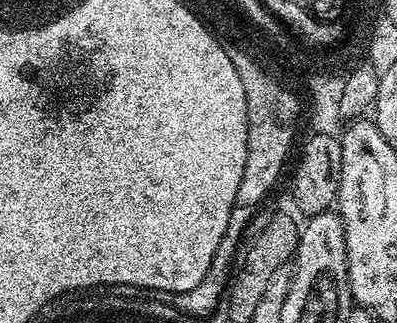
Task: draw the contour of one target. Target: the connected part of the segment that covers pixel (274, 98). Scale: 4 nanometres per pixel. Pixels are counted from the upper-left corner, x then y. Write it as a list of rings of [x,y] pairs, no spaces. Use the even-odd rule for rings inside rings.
[[[234,51],[236,73],[240,73],[240,81],[246,94],[246,112],[248,113],[248,161],[244,165],[244,177],[240,181],[240,189],[236,193],[236,204],[239,207],[254,209],[266,195],[266,190],[277,181],[286,167],[286,158],[295,150],[290,141],[294,131],[295,106],[294,99],[286,91],[279,90],[262,75],[251,59],[242,59],[238,51]]]

